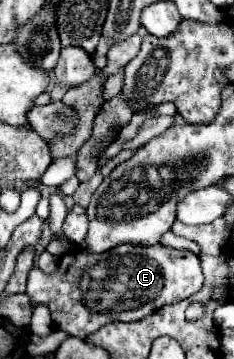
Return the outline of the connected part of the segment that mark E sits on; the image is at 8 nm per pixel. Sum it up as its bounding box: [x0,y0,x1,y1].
[27,244,203,338]

